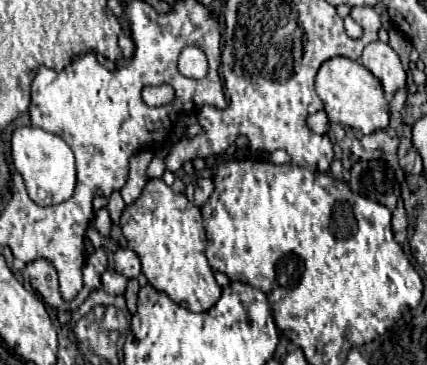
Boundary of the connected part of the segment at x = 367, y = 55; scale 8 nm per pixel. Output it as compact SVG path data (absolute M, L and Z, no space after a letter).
M374 41L366 45L360 63L380 79L388 97L406 85L406 71L400 63L400 57L390 45L382 41Z

